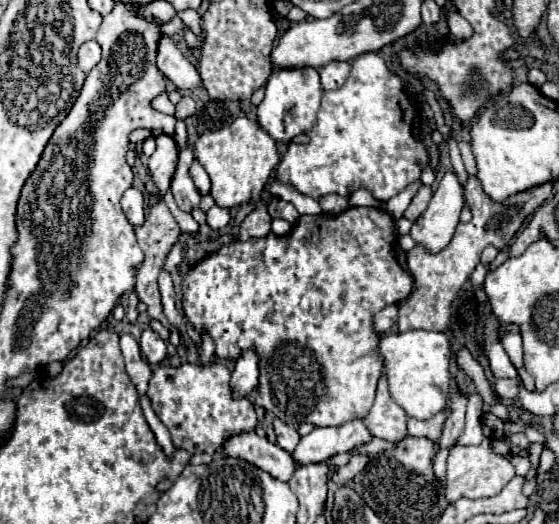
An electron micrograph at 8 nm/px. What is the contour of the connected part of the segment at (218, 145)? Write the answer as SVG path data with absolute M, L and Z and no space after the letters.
M246 116L236 118L230 126L224 126L214 132L204 132L194 142L194 154L196 160L206 168L212 180L212 198L217 205L212 206L206 212L210 228L224 228L230 222L230 214L226 208L240 206L252 198L258 198L264 190L266 182L270 180L276 164L280 162L280 152L276 148L276 142L258 122L248 120Z

